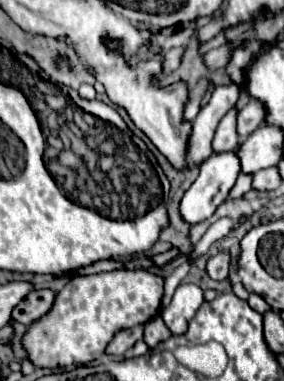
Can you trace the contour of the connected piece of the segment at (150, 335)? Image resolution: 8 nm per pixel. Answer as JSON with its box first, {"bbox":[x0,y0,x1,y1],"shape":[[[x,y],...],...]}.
{"bbox":[144,315,172,349],"shape":[[[156,315],[154,319],[150,319],[148,323],[146,323],[146,327],[144,327],[144,341],[146,341],[146,345],[152,349],[152,347],[156,347],[160,341],[164,341],[164,339],[168,339],[172,333],[170,333],[170,329],[166,327],[166,323],[162,321],[162,317],[160,315]]]}

